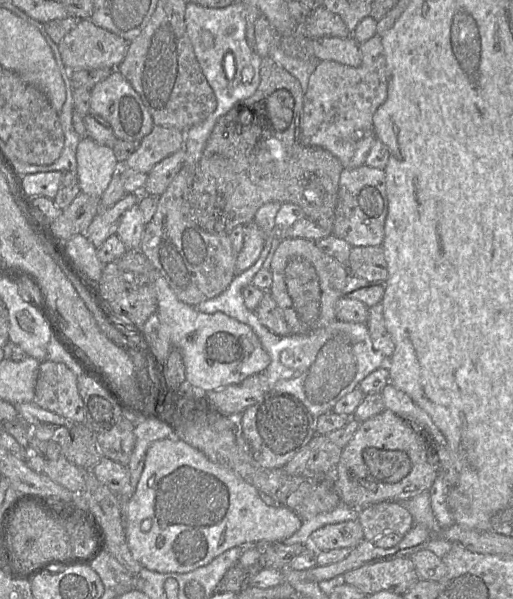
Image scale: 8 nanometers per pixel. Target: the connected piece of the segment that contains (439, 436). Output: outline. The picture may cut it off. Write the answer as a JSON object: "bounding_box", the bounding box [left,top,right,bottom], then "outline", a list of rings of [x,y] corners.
{"bounding_box":[381,383,446,445],"outline":[[[388,383],[381,392],[385,409],[391,410],[402,419],[422,426],[438,445],[446,445],[446,439],[427,412],[416,405],[403,391]]]}

